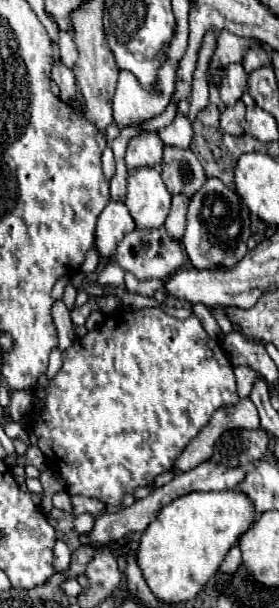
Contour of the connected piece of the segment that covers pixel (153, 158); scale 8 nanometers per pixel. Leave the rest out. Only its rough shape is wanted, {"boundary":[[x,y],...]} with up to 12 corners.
{"boundary":[[158,133],[136,135],[126,149],[126,169],[162,161]]}

